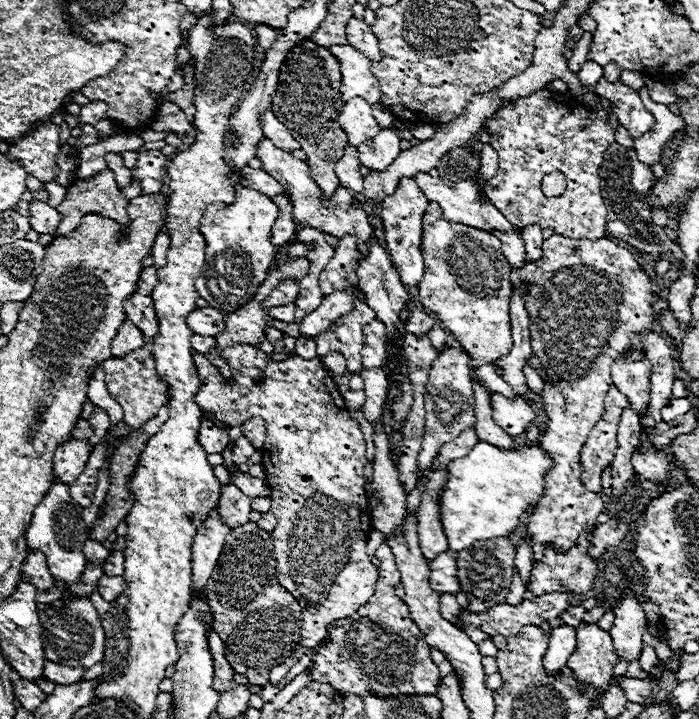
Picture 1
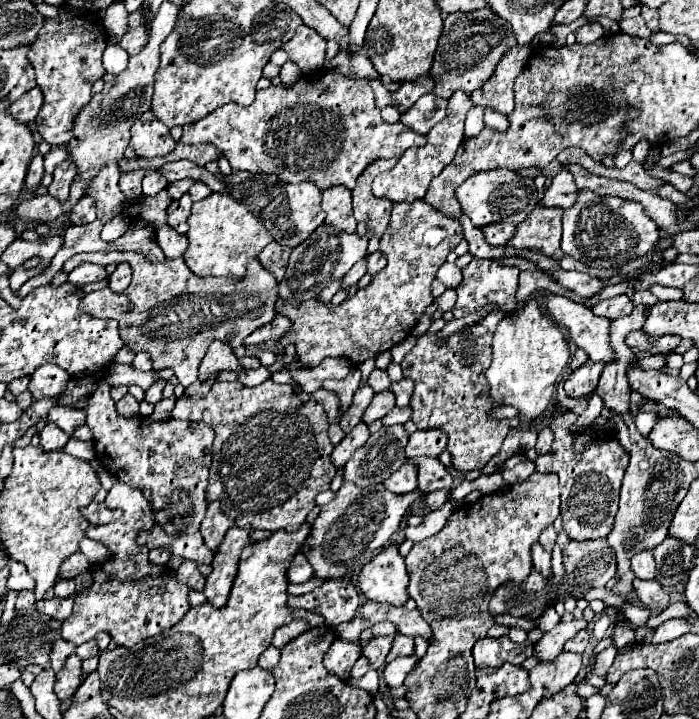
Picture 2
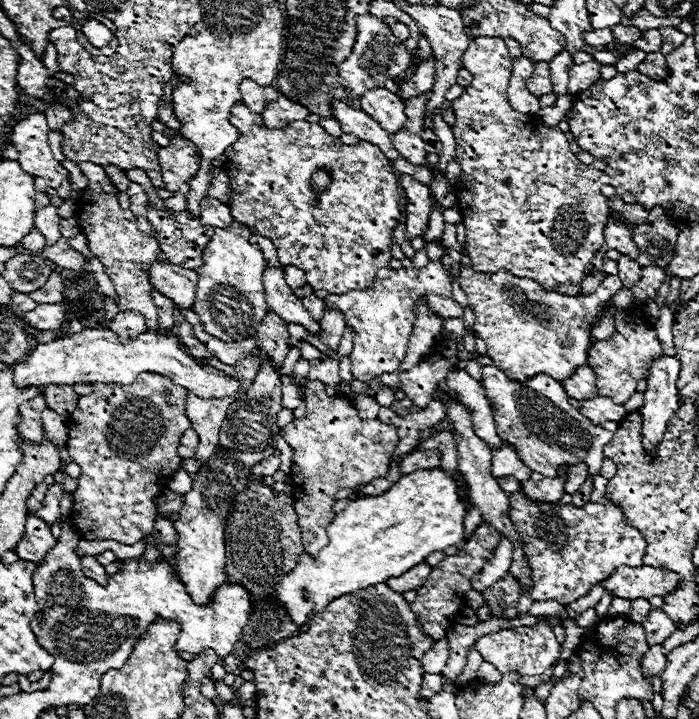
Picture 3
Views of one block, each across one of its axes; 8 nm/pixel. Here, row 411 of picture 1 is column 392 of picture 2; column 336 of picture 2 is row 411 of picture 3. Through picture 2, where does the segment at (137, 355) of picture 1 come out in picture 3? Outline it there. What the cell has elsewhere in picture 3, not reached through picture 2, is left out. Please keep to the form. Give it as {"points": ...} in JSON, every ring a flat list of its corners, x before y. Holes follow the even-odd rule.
{"points":[[142,372,136,378,136,382,128,384,128,386,120,386,120,384,104,384,102,386,102,384,96,384,94,392,90,396,80,396,78,398,76,410,68,416,68,440,66,440,66,446,68,446,68,452,70,452,72,460,82,468,82,476,78,478,78,490,72,494,70,518,72,518,72,524,78,528,78,534,84,540,116,540,120,544,134,544,134,542,142,540,148,532,152,532,154,518,158,514,158,510,154,506,154,500,162,494,162,488,166,488,166,482,168,482,168,478,158,478,158,476,170,476,172,472,176,472,180,468,182,458,178,456,178,440,188,428,192,428,184,406,186,406,186,390,182,386,174,384,172,380,168,380,166,376,152,374,152,372]]}

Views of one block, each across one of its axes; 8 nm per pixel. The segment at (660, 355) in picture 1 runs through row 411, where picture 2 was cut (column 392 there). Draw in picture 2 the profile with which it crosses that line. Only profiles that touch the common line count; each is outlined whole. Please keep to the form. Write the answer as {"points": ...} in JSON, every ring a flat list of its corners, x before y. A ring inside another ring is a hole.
{"points":[[396,634,396,638,394,638,394,646,392,646,390,654,386,656,386,664,392,662,392,660,396,660,398,656,412,656,412,654,414,654,414,638]]}

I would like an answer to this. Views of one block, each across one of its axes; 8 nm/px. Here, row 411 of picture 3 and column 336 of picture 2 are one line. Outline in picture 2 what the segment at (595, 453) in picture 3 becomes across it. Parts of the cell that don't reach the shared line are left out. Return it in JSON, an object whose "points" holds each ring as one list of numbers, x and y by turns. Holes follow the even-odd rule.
{"points":[[344,482,336,492,336,498,320,508,320,514,312,524,310,538,306,538,302,546,304,556,314,568,314,576,336,580,346,572,360,572,362,564,374,558,374,552,378,552,378,548,382,548,398,530,400,520,408,512,408,506,420,496,420,488,410,494,394,494,380,484,364,490,354,482]]}

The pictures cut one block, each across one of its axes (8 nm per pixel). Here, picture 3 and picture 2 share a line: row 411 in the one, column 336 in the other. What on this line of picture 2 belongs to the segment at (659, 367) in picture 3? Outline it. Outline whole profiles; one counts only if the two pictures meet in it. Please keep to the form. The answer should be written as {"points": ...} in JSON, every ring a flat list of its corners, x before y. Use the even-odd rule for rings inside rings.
{"points":[[336,640,324,656,324,666,330,674,346,680,358,656,360,656,360,646,344,642,344,640]]}

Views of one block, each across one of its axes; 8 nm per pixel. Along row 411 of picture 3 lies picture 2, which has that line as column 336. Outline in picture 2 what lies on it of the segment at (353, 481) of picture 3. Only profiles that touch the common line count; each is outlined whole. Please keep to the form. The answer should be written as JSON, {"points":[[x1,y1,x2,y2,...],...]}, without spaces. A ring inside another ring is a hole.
{"points":[[394,202,390,224,380,242,380,252,388,258,386,268,380,270,364,290,358,290,354,298,338,306,320,304,318,300,306,300,298,306,284,304,282,314,292,320,292,328,280,342,294,344,300,362,308,368,318,366,328,356,344,356,358,366,366,358,390,350,412,332,426,306,432,304,430,282,446,262,448,252,454,250,462,238,460,222,442,216,428,202]]}

